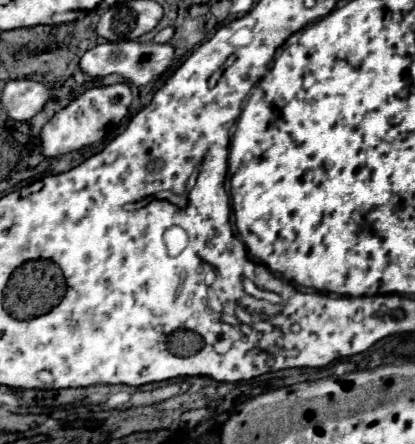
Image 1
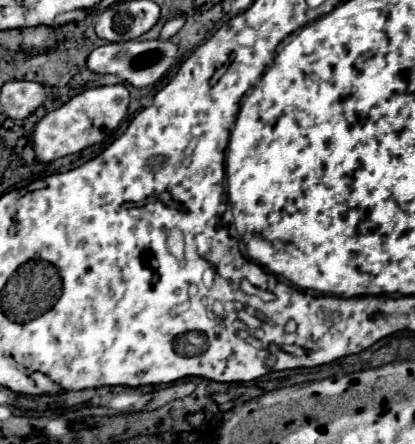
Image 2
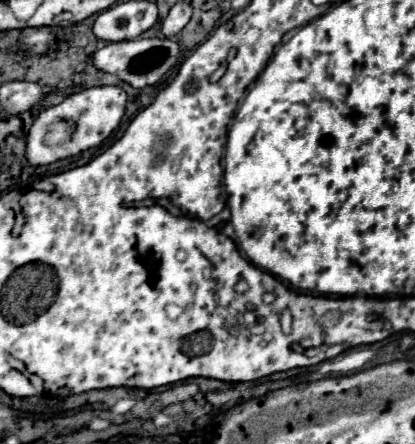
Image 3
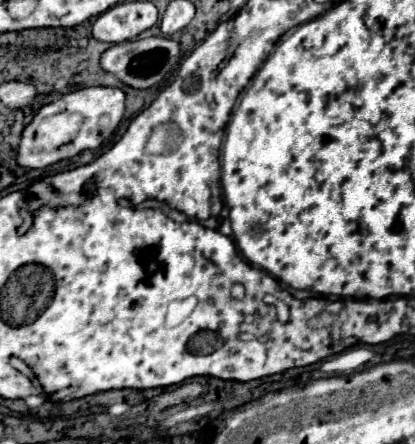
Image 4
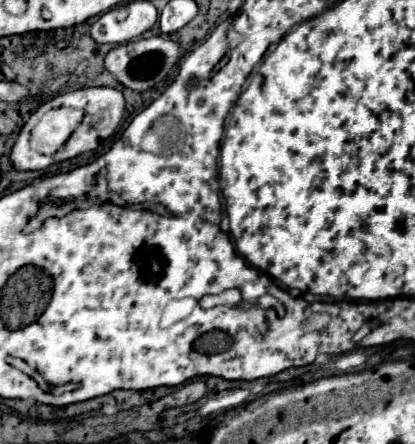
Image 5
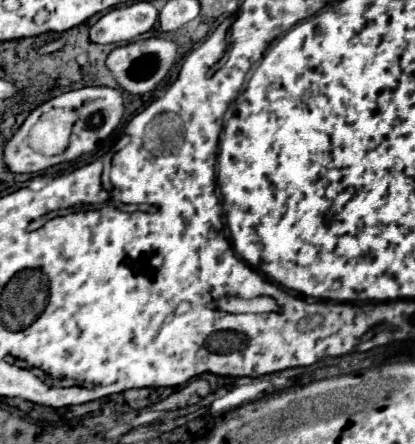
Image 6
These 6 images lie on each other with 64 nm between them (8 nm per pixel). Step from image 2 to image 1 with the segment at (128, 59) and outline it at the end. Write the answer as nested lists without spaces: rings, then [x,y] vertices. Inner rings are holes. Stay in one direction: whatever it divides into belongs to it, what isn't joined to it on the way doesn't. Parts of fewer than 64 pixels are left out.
[[[164,28],[160,30],[152,42],[106,42],[106,44],[98,44],[94,48],[90,48],[82,58],[80,58],[80,70],[88,76],[108,76],[108,74],[120,74],[122,78],[126,78],[128,82],[132,82],[134,86],[146,86],[148,82],[152,82],[154,78],[158,78],[172,62],[174,58],[174,48],[166,42],[170,42],[174,34],[174,28]]]

